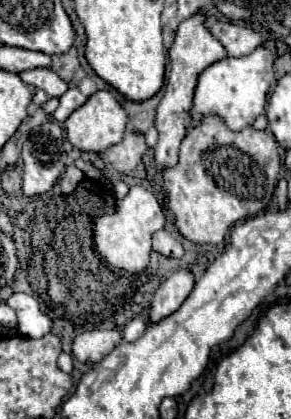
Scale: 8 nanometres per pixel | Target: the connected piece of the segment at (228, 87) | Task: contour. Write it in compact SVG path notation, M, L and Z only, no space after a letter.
M259 46L249 56L241 58L223 58L213 62L199 74L199 82L193 96L193 108L189 112L189 130L195 128L205 116L219 116L229 130L239 132L243 128L253 126L255 118L265 112L267 94L273 82L273 54Z

